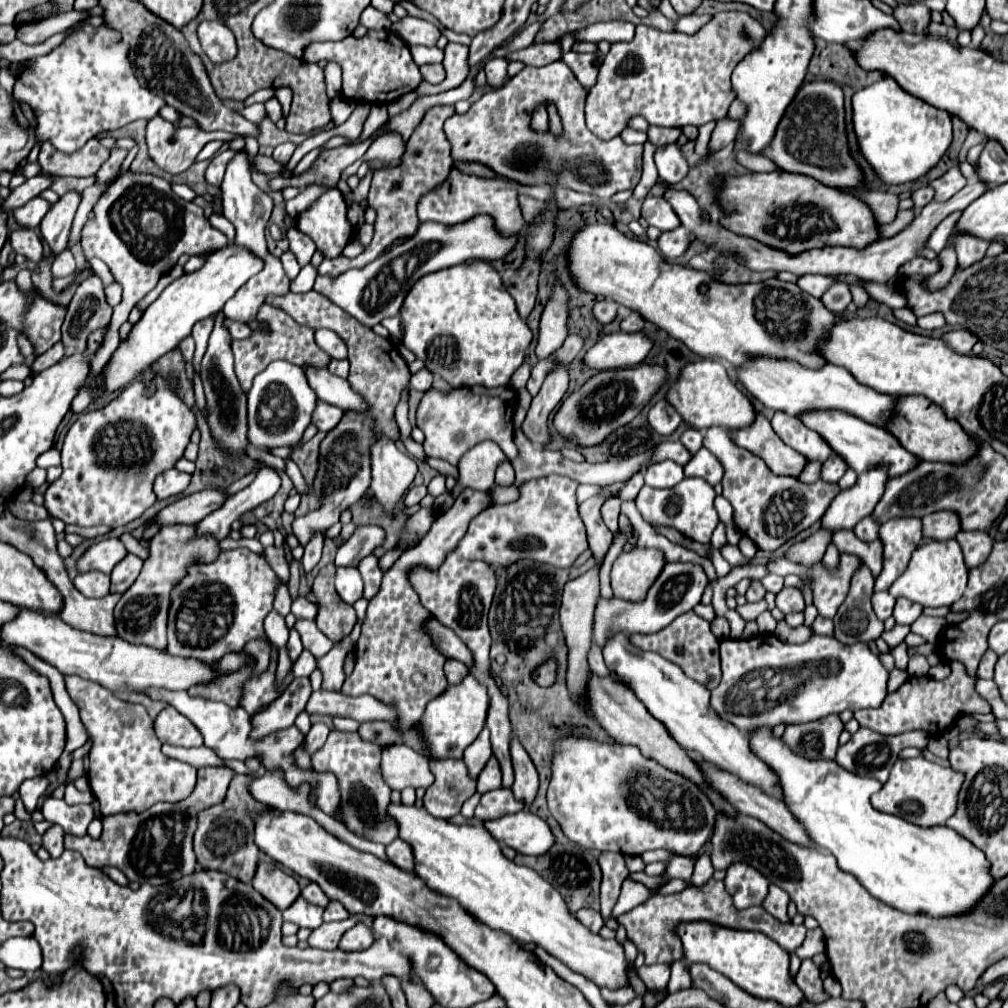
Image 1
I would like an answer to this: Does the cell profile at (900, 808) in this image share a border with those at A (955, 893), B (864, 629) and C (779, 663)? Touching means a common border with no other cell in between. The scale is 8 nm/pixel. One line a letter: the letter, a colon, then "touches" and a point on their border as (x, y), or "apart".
A: touches (899, 816)
B: apart
C: apart

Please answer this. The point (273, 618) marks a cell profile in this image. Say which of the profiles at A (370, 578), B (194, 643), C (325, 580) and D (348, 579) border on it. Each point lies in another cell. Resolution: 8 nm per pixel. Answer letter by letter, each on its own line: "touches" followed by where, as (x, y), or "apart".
A: apart
B: touches (263, 624)
C: apart
D: apart

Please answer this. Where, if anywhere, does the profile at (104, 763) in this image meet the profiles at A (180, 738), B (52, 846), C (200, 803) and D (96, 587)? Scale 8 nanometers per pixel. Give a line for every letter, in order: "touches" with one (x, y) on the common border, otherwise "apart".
A: touches (156, 733)
B: apart
C: touches (157, 802)
D: apart

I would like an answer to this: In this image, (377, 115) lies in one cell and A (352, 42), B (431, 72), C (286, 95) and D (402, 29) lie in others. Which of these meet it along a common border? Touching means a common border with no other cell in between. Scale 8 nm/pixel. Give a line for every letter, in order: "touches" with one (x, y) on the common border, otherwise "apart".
A: touches (379, 102)
B: apart
C: apart
D: apart

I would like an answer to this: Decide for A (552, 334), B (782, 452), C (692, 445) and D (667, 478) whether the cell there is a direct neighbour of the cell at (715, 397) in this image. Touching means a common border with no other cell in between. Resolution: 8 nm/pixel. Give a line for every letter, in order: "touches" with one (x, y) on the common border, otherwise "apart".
A: apart
B: touches (744, 426)
C: touches (694, 427)
D: apart

